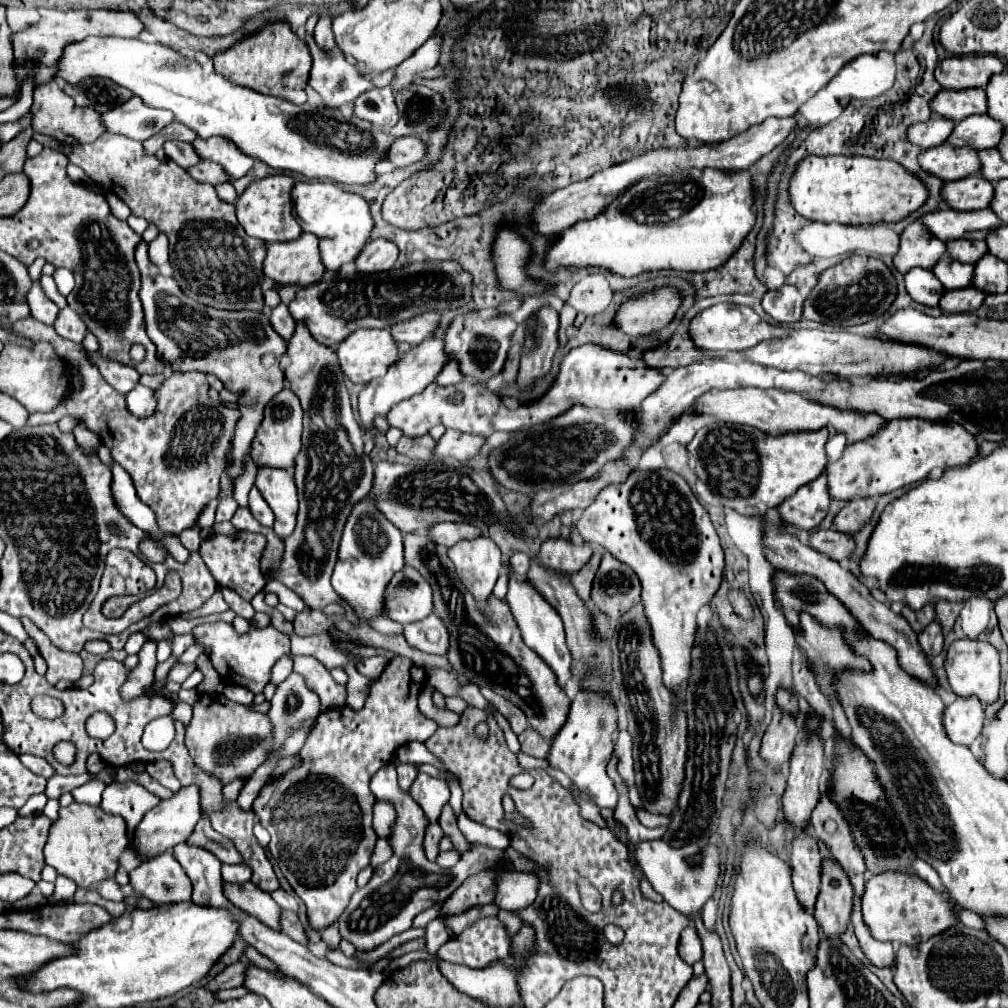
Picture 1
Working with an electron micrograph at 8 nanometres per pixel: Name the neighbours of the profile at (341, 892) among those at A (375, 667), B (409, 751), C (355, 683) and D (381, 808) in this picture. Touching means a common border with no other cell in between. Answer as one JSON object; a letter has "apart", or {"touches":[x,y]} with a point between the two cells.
{"A":{"touches":[382,671]},"B":{"touches":[403,745]},"C":{"touches":[364,699]},"D":{"touches":[372,819]}}

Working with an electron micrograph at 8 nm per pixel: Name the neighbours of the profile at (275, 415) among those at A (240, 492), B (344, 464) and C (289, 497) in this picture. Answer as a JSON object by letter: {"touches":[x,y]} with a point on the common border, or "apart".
{"A":{"touches":[253,458]},"B":{"touches":[302,421]},"C":{"touches":[274,467]}}

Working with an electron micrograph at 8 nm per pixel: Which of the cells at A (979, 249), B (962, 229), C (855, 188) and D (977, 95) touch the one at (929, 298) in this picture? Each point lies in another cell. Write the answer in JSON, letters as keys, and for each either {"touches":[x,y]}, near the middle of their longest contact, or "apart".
{"A":"apart","B":"apart","C":"apart","D":"apart"}

